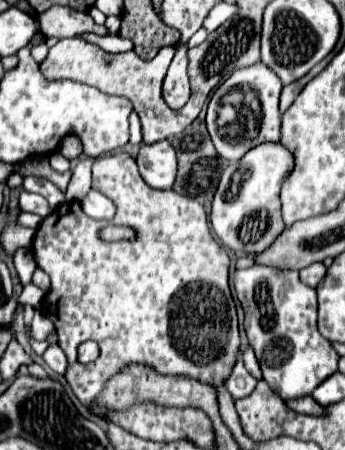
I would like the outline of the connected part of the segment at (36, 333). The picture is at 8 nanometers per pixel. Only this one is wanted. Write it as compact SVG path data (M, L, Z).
M36 310L35 312L31 323L31 337L35 341L45 341L51 333L55 333L55 327L53 327L51 320L43 315L42 311Z

